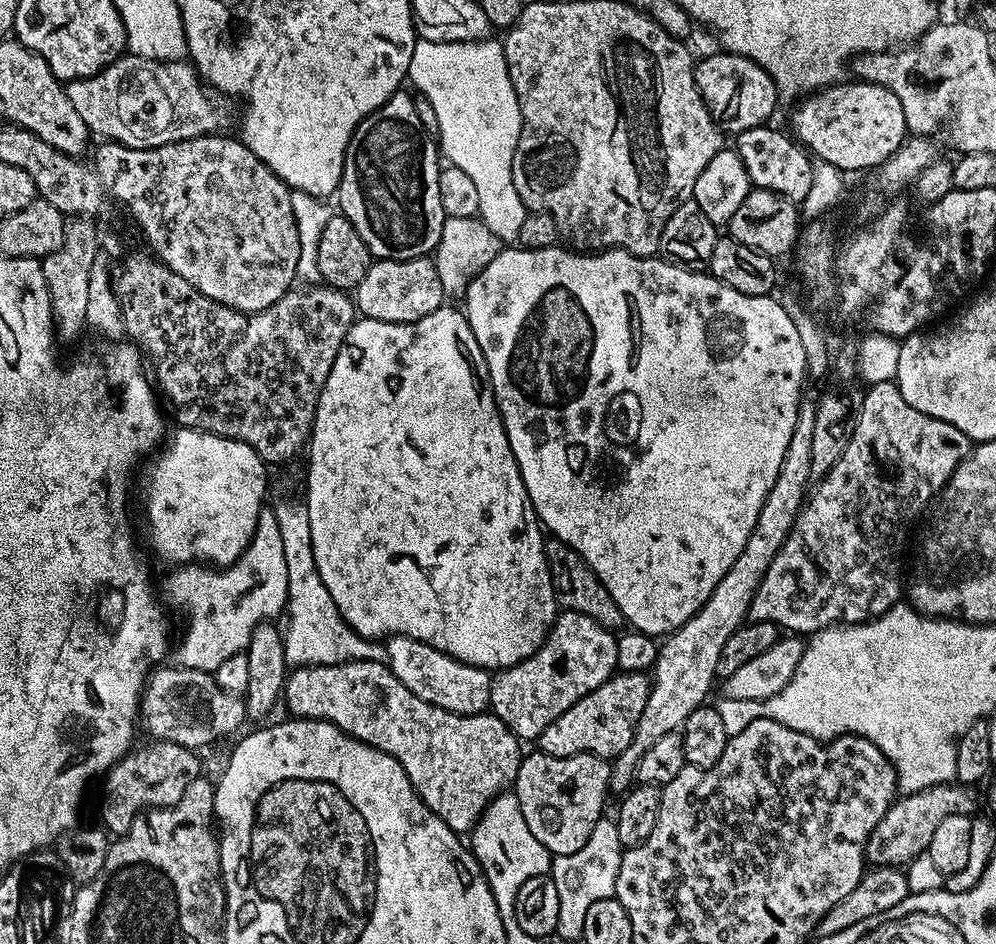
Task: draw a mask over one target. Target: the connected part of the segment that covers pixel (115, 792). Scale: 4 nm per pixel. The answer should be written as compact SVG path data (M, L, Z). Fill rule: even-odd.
M152 740L145 748L139 748L123 756L114 767L108 769L102 780L104 801L100 804L100 816L104 819L103 827L116 838L130 830L134 818L141 812L149 808L169 808L170 805L178 803L186 794L186 786L190 786L190 782L194 782L201 775L200 760L196 757L199 755L191 748L183 748L165 740Z

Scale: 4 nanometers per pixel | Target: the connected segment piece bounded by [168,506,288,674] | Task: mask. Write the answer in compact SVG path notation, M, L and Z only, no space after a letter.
M271 507L260 509L258 522L246 550L235 562L217 570L212 566L201 566L193 562L177 567L168 580L168 600L176 608L188 615L188 625L180 645L175 645L175 663L181 668L193 668L203 672L215 673L226 658L245 651L250 642L250 634L258 625L275 621L276 615L285 611L288 603L288 583L286 582L286 553L282 550L282 530L278 530L278 518Z

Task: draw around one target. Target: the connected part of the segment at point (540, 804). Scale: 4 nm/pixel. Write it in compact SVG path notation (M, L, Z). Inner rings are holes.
M533 750L529 756L527 753L520 761L514 791L520 803L522 818L526 818L526 826L530 826L530 834L534 834L534 838L538 838L538 842L542 842L542 846L546 846L546 850L552 853L553 857L572 854L586 846L595 824L605 815L604 799L610 796L611 779L609 761L602 756L583 752L577 756L554 758L539 750Z

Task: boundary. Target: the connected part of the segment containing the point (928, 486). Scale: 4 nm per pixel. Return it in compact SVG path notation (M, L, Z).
M878 381L871 385L863 393L860 402L860 412L856 415L856 425L850 446L838 458L838 462L823 480L819 481L811 489L810 495L803 508L800 509L800 517L796 519L795 526L792 527L792 533L786 538L786 542L778 550L774 562L770 562L770 570L762 578L758 590L754 594L752 608L748 611L748 620L772 620L777 626L783 626L792 634L815 634L821 628L830 628L837 624L864 624L874 616L880 616L886 610L890 610L894 605L901 603L902 588L900 592L900 555L904 552L904 543L908 540L908 527L916 520L916 515L920 511L927 509L933 499L939 496L940 491L948 484L948 479L954 474L954 470L959 464L968 457L972 451L973 441L968 439L958 426L950 426L950 422L942 422L930 414L922 414L902 398L900 387L895 382Z

